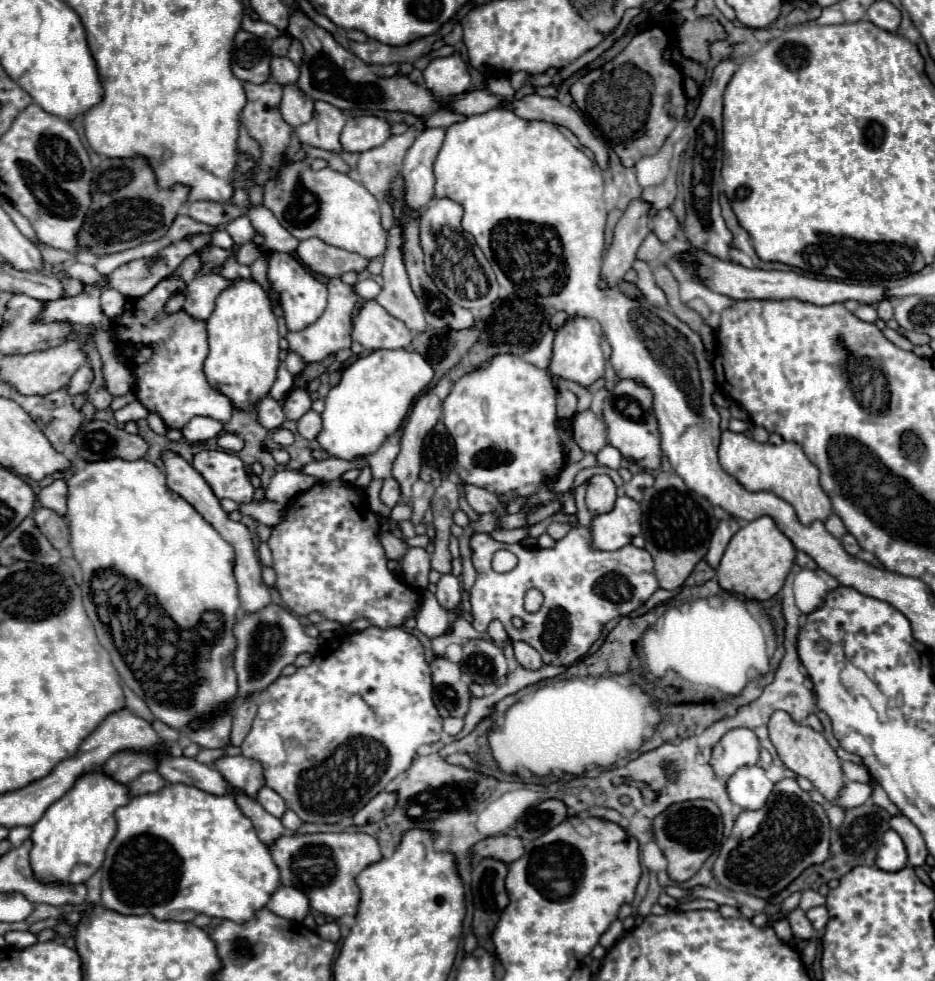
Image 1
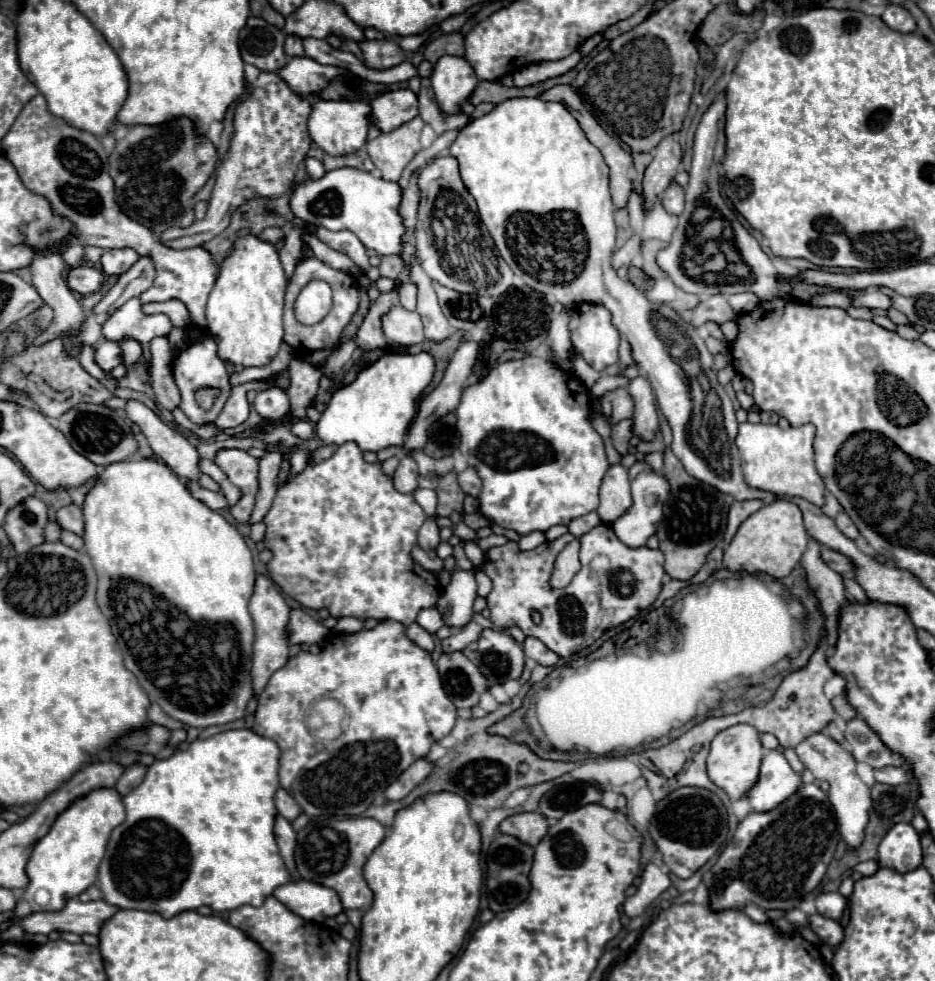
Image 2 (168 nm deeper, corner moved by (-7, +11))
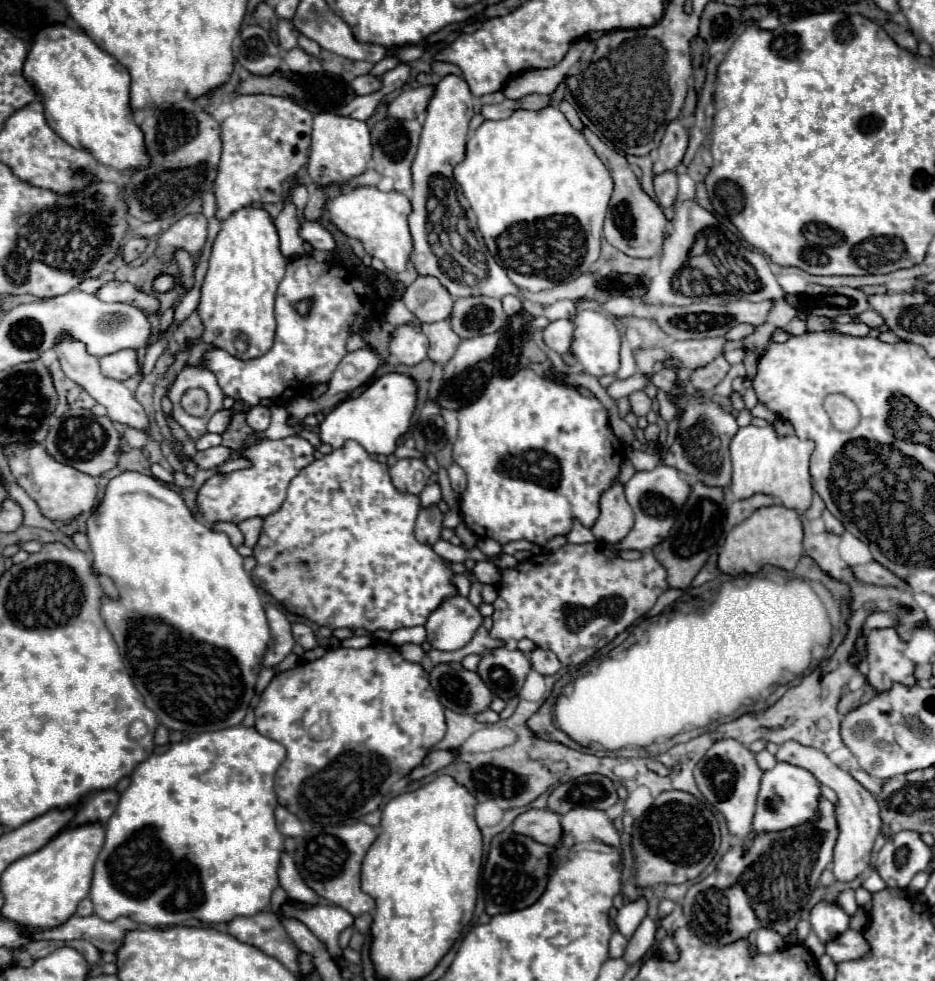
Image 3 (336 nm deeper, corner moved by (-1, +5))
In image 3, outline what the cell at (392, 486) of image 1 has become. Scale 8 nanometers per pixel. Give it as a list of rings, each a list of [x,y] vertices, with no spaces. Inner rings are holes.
[[[399,459],[389,473],[397,491],[413,495],[419,495],[431,477],[429,467],[421,459]]]

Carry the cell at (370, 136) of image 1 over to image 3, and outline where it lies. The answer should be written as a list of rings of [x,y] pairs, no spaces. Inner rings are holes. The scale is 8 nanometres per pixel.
[[[433,85],[419,87],[419,89],[407,89],[387,105],[387,117],[403,119],[403,121],[417,119],[419,115],[425,113],[431,95],[433,95]]]

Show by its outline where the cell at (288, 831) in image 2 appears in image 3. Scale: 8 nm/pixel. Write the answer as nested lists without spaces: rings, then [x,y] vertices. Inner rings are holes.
[[[283,851],[281,855],[281,863],[279,863],[279,885],[285,889],[285,893],[291,897],[291,899],[297,899],[297,901],[305,901],[305,903],[317,903],[319,897],[317,893],[313,893],[305,881],[299,877],[297,869],[295,869],[295,863],[293,863],[293,857],[291,853]]]

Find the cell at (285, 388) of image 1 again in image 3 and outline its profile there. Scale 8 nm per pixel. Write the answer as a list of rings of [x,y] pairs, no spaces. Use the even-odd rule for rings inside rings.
[[[221,409],[221,411],[217,411],[211,417],[211,421],[207,425],[207,431],[211,431],[211,433],[225,433],[229,429],[231,421],[233,421],[233,413],[229,409]]]

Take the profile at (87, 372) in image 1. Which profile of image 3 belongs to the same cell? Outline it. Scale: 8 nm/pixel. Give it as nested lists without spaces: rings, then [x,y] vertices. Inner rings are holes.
[[[125,349],[121,353],[111,353],[109,357],[101,357],[99,365],[101,365],[101,373],[105,373],[105,377],[117,379],[117,381],[123,381],[123,379],[139,373],[137,353],[133,349]]]

